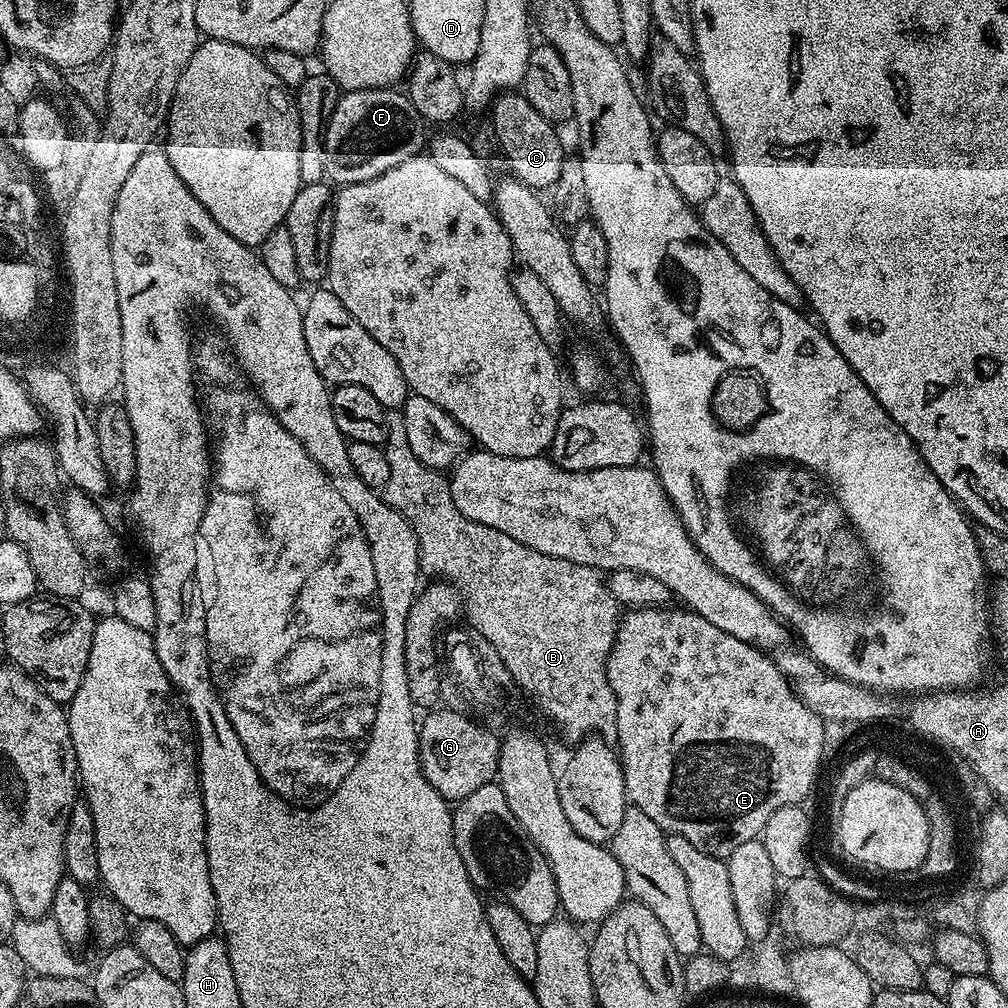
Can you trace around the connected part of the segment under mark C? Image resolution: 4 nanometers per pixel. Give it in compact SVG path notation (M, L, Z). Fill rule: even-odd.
M519 91L503 93L496 97L490 105L490 123L492 133L496 136L499 151L504 151L508 159L511 175L522 181L527 188L533 190L551 189L558 182L558 174L562 174L562 162L566 149L560 145L556 137L553 121L542 118L534 106Z

